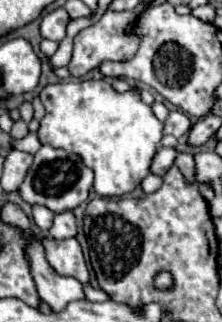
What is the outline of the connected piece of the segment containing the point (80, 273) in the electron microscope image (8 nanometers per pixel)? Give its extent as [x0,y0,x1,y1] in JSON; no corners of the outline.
[42,238,88,284]

